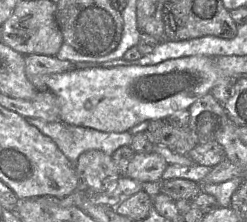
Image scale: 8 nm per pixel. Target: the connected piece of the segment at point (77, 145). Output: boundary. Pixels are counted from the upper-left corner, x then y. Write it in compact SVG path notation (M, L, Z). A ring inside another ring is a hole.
M25 117L41 133L51 138L64 155L76 166L79 156L88 150L100 150L108 155L124 145L129 145L132 135L146 131L150 121L143 121L125 132L104 132L92 128L73 126L62 121L48 122Z

